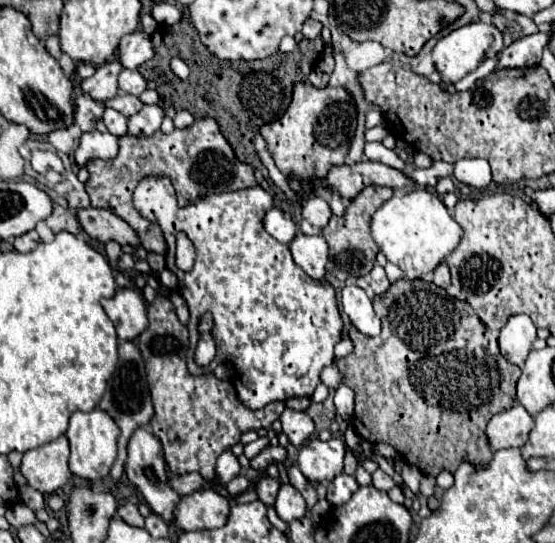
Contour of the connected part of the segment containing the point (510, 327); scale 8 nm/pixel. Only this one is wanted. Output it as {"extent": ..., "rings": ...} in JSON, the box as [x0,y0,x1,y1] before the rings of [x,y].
{"extent":[498,315,536,367],"rings":[[[512,315],[508,323],[502,327],[500,337],[498,337],[500,353],[510,363],[522,367],[534,339],[536,339],[536,327],[532,319],[528,315]]]}

